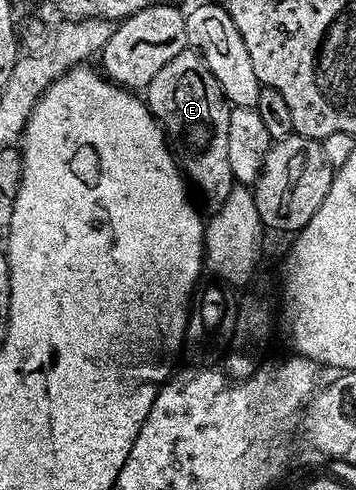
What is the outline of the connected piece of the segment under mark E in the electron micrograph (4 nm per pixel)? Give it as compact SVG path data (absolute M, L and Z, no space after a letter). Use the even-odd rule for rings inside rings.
M185 47L154 75L146 90L146 104L160 122L185 178L194 189L196 184L197 191L206 200L224 201L234 186L230 159L226 159L230 102L195 49Z

